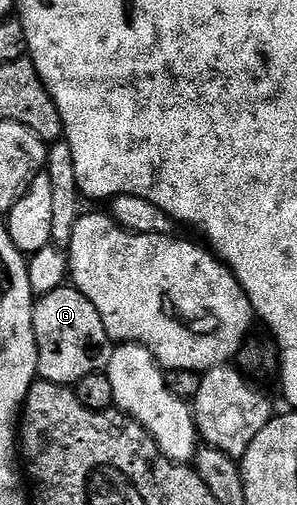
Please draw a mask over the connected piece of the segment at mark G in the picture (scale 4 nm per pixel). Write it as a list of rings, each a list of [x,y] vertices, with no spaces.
[[[62,286],[40,297],[33,306],[33,329],[37,343],[37,374],[40,379],[73,386],[78,380],[108,369],[111,341],[103,326],[103,318],[99,318],[99,310],[95,310],[95,306],[91,306],[89,299],[77,288]]]

